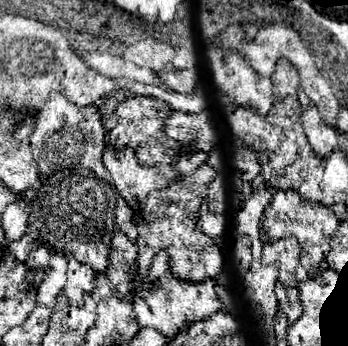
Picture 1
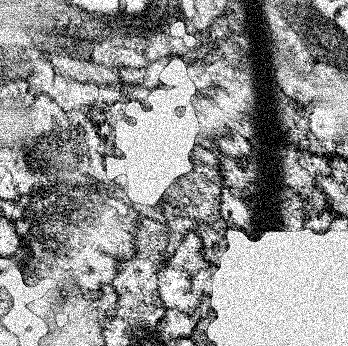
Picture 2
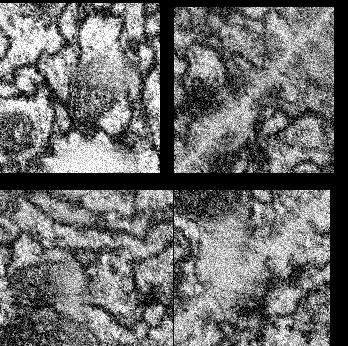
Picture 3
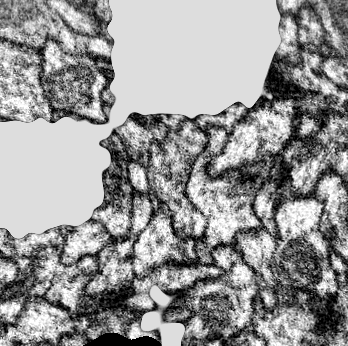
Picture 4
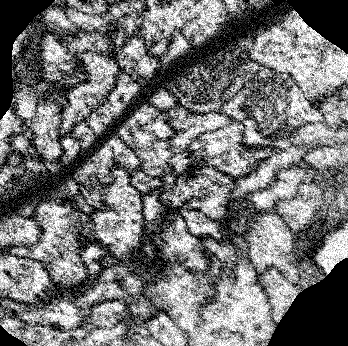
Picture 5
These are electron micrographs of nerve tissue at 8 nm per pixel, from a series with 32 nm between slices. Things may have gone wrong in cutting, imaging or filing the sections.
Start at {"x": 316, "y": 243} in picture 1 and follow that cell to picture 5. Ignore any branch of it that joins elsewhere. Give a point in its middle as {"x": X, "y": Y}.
{"x": 66, "y": 229}

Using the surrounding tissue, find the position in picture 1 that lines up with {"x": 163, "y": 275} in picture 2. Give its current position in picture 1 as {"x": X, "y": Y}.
{"x": 139, "y": 290}

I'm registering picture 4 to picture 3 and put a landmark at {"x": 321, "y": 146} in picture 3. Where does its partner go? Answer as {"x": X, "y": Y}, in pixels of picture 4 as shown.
{"x": 345, "y": 157}

